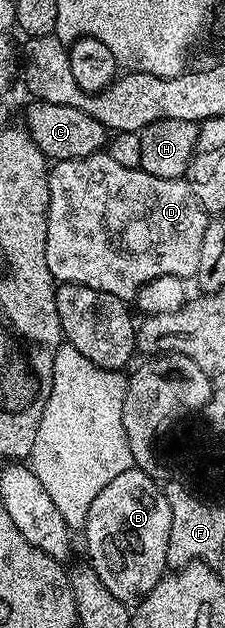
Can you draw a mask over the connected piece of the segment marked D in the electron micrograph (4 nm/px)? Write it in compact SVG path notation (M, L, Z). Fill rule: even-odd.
M100 152L93 156L85 156L77 160L65 160L54 163L49 170L49 216L47 217L47 239L45 240L45 260L49 263L49 272L56 283L85 284L85 288L97 288L97 292L109 292L109 296L117 296L124 300L135 300L139 290L158 277L173 276L182 280L194 279L201 257L202 241L205 239L205 228L209 215L197 200L190 181L183 178L158 178L149 176L144 170L124 168L117 164L111 155Z

